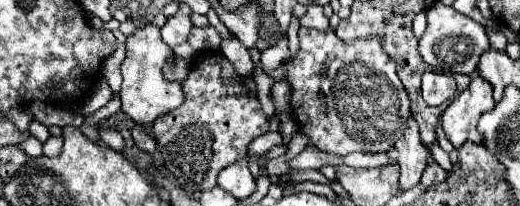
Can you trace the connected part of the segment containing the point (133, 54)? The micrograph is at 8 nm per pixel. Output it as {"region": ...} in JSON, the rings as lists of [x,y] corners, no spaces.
{"region":[[[148,23],[142,29],[136,29],[126,39],[126,59],[120,65],[122,69],[122,89],[120,89],[120,101],[122,101],[122,111],[132,117],[132,121],[148,127],[154,123],[154,119],[170,113],[176,109],[180,103],[184,103],[184,91],[180,81],[168,81],[164,77],[164,65],[174,63],[176,55],[174,51],[162,41],[160,37],[160,27]]]}

